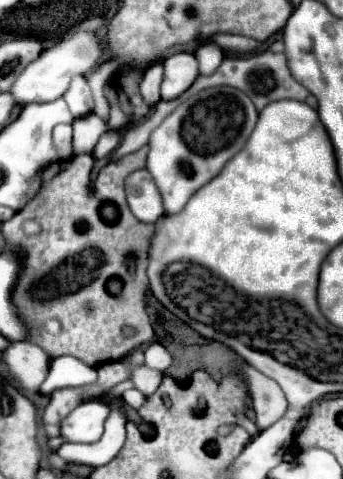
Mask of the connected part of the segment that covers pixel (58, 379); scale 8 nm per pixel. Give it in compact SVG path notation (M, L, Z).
M61 356L51 362L51 370L39 388L41 394L51 394L55 388L67 386L87 386L97 380L97 370L83 364L73 356Z

